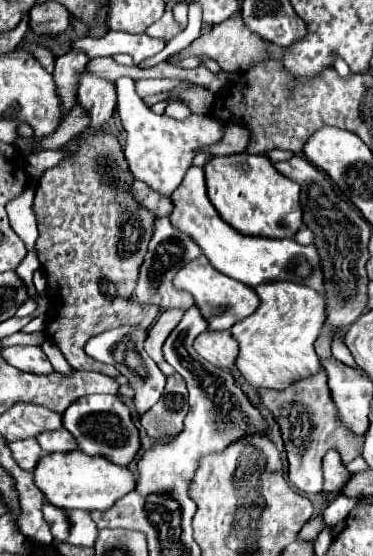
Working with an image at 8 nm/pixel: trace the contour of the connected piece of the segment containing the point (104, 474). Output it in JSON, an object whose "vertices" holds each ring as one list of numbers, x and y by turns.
{"vertices":[[81,450,65,454,45,454,35,468,37,488,45,494,47,502,59,508,79,508,85,512,109,510,119,498,135,488,135,476,129,468,117,466,101,456,87,456]]}

